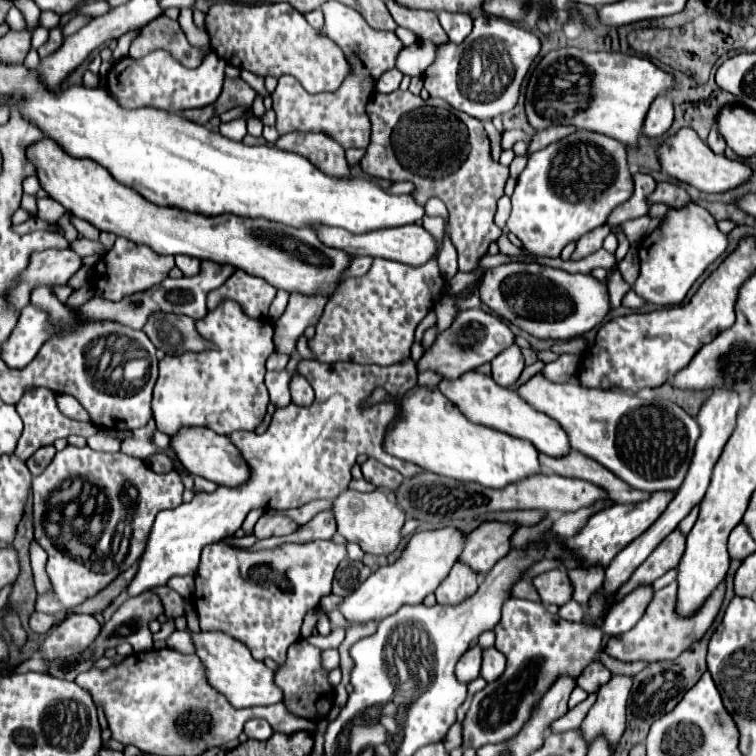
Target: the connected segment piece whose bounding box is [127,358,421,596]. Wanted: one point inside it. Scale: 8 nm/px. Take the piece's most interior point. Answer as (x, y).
(307, 453)

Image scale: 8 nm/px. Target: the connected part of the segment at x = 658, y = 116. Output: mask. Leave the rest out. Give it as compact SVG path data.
M657 96L653 100L647 116L645 116L645 134L649 138L657 138L669 130L673 122L673 102L669 96Z

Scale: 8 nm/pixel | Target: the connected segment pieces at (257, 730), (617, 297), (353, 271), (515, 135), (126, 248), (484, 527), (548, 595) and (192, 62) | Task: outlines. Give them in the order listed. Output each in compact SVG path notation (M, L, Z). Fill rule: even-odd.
M253 718L245 724L245 734L247 734L247 738L253 738L253 740L267 740L273 734L273 730L265 720Z
M613 272L613 276L609 278L609 300L611 300L611 310L619 308L621 306L621 298L625 296L625 292L629 290L631 286L625 286L623 278L619 272Z
M369 256L353 258L353 260L351 260L351 266L341 274L341 278L339 278L339 280L351 278L351 276L363 276L363 274L367 274L367 270L369 270L371 262L373 262L373 258L369 258Z
M510 130L509 132L503 132L502 140L501 140L501 147L503 150L513 148L515 142L524 140L526 143L529 144L531 138L524 135L524 132L515 132Z
M117 238L115 246L93 266L91 282L93 282L95 296L99 296L103 300L121 300L135 292L143 292L143 290L163 282L173 266L175 266L173 256L161 256L161 254L153 252L149 246L141 246L141 244L133 244L131 240Z
M497 520L485 522L469 534L459 560L469 564L475 572L479 572L479 576L483 576L511 550L509 536L513 536L513 524Z
M549 570L533 578L533 584L543 600L543 604L557 604L563 606L565 602L571 600L573 594L573 584L563 570Z
M163 14L141 30L141 34L131 44L129 56L143 58L157 48L165 48L169 54L173 54L173 58L177 58L177 62L187 68L197 68L205 58L203 52L187 42L183 30L179 28L179 22L169 22L169 18L163 18Z

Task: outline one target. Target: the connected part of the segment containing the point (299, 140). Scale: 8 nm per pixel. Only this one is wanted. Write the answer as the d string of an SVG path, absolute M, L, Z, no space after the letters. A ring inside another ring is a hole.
M291 132L281 136L273 146L279 150L295 152L305 156L311 164L321 168L327 176L351 176L349 164L345 160L345 150L327 138L325 134L305 134L305 132Z

